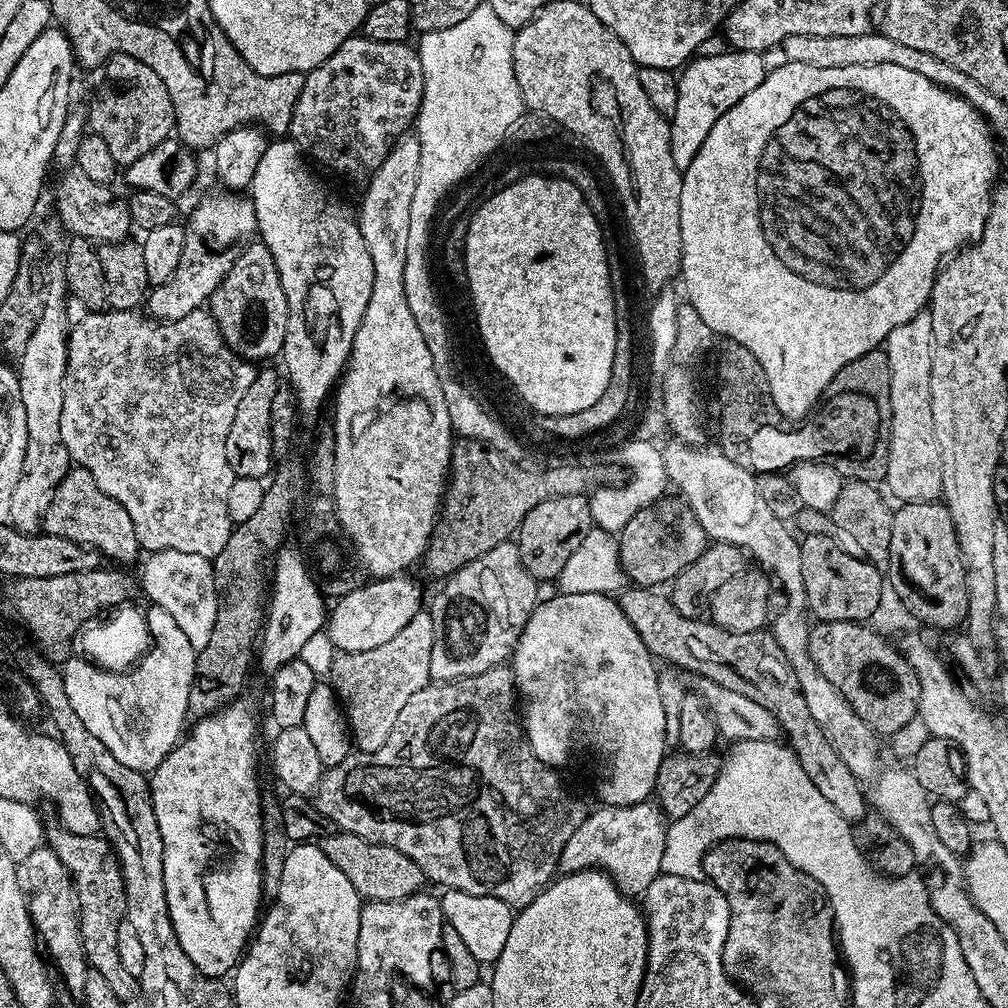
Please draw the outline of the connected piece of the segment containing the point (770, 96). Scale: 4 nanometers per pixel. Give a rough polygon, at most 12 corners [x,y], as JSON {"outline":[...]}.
{"outline":[[771,69],[683,169],[687,303],[804,416],[980,239],[998,144]]}

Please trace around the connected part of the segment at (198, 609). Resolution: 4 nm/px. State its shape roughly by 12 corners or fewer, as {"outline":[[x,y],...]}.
{"outline":[[162,550],[138,572],[197,650],[210,642],[218,598],[212,562]]}

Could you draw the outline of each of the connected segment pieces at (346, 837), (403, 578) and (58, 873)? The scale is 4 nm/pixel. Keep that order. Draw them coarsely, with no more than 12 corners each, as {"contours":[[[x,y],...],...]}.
{"contours":[[[333,830],[318,847],[365,901],[421,891],[402,850]],[[408,574],[352,588],[326,616],[337,653],[375,650],[425,607]],[[47,846],[19,861],[18,884],[63,987],[90,969],[76,887]]]}

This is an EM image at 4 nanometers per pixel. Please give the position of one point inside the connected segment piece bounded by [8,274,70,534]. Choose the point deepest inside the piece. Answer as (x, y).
(42, 371)

